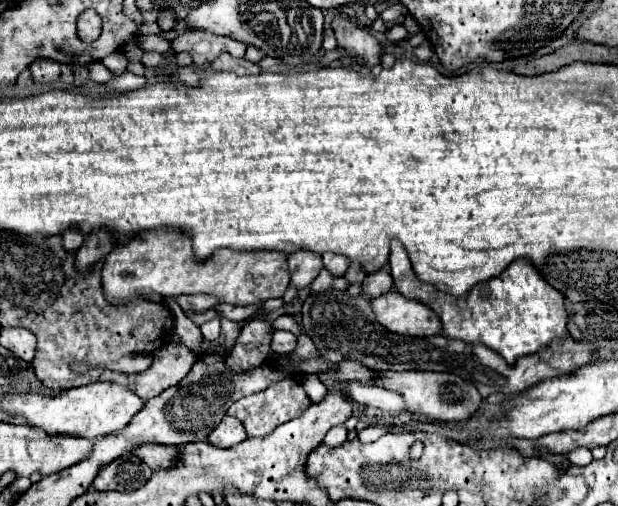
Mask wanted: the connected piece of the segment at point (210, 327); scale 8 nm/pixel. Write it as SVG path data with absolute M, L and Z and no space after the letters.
M214 317L212 321L206 321L206 323L200 327L200 331L202 331L204 339L208 339L208 341L218 339L218 335L220 335L220 319Z

